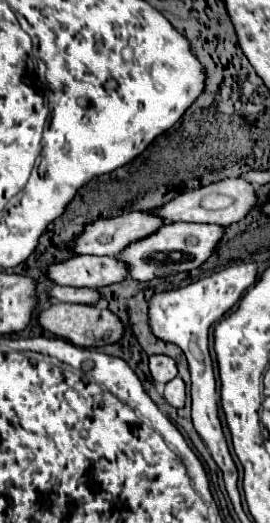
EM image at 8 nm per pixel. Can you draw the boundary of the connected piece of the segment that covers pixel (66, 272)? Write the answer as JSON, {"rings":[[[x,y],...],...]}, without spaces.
{"rings":[[[80,255],[48,265],[46,277],[56,285],[98,289],[126,279],[128,269],[116,257]]]}

